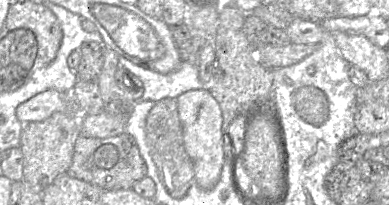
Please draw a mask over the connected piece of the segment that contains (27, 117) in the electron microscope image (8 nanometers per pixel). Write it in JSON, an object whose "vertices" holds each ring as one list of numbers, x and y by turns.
{"vertices":[[49,89,41,92,16,108,16,116,23,124,43,121,55,112,67,110,66,93]]}

